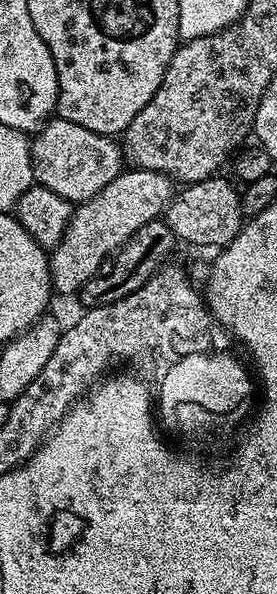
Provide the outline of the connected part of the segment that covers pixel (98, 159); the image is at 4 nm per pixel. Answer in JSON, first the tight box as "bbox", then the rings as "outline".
{"bbox":[30,115,126,203],"outline":[[[59,115],[53,116],[44,122],[42,128],[36,130],[30,141],[32,176],[35,184],[46,187],[50,191],[54,191],[54,195],[62,195],[62,199],[73,203],[90,200],[94,195],[98,195],[98,191],[102,191],[102,187],[106,187],[106,183],[110,183],[120,174],[122,166],[125,164],[126,158],[121,146],[117,142],[115,145],[112,141],[115,140],[111,136],[86,131],[86,127],[78,127],[78,123],[70,123]]]}

